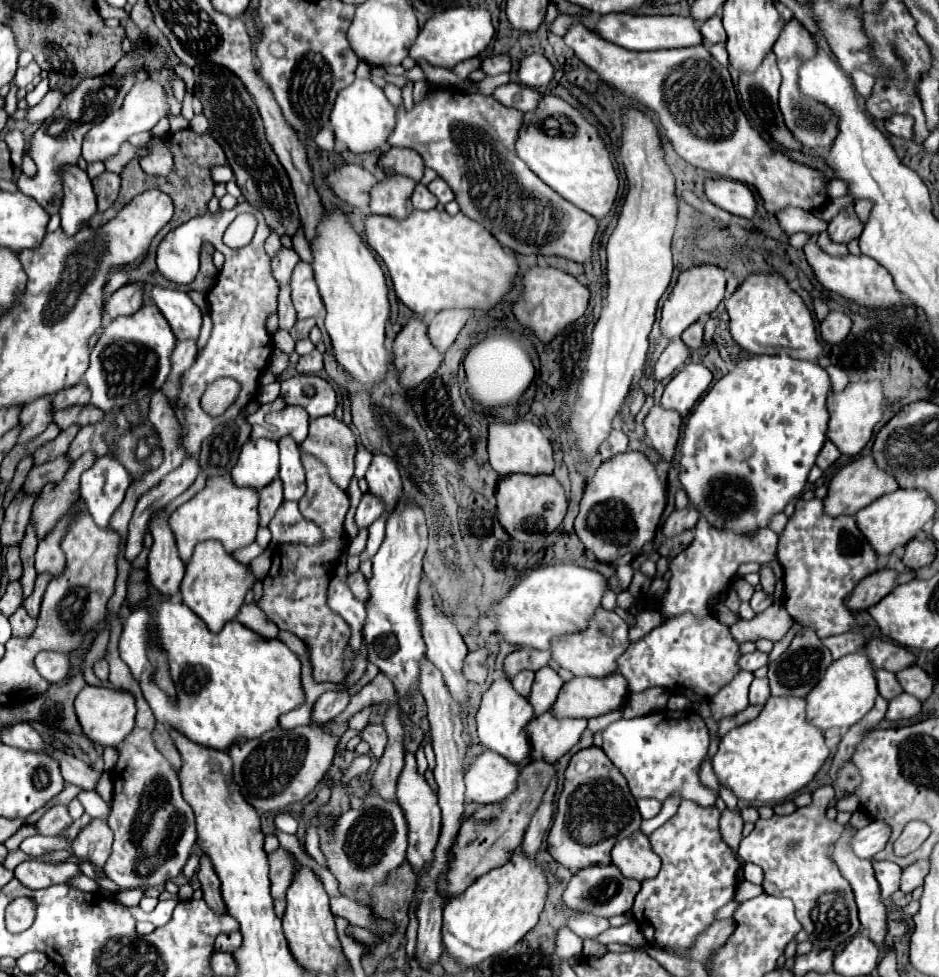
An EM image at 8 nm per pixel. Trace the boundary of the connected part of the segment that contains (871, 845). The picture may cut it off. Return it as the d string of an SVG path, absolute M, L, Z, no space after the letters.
M871 822L851 836L849 846L855 852L855 856L871 860L877 852L885 848L889 836L891 836L889 826L885 826L883 822Z

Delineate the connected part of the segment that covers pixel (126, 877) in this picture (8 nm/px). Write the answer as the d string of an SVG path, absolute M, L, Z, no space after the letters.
M123 550L119 556L119 576L115 594L109 600L111 610L111 640L109 640L109 682L117 688L127 688L133 692L137 700L137 724L133 732L123 740L119 748L119 762L115 766L115 794L111 800L111 814L109 814L109 828L115 832L113 854L105 864L105 876L109 876L121 890L131 888L153 888L161 886L171 878L177 878L187 864L193 846L197 842L195 830L195 816L191 806L181 796L181 784L177 772L171 768L169 760L155 748L153 730L155 730L155 716L145 702L139 684L133 680L127 664L119 658L117 640L121 634L121 622L117 620L117 612L127 596L127 578L131 572L131 564L125 560Z

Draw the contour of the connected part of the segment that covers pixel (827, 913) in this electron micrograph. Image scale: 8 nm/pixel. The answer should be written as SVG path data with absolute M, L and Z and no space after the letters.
M823 786L813 792L813 804L797 808L789 816L773 816L769 820L757 820L755 830L741 840L739 856L745 862L753 862L763 868L763 890L771 896L789 898L795 904L797 918L807 932L809 942L815 948L837 950L837 946L849 942L859 930L857 904L853 890L843 878L839 866L833 862L833 846L841 836L841 824L849 823L851 812L839 812L837 822L825 818L827 804L835 798L833 786Z

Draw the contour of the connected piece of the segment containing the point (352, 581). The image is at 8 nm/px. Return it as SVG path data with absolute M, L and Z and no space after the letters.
M353 572L353 574L349 574L347 576L347 586L349 586L349 590L353 592L353 596L357 598L357 600L367 600L367 584L365 584L365 576L361 574L361 572Z

